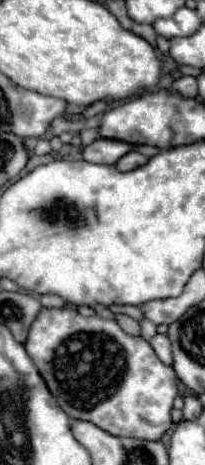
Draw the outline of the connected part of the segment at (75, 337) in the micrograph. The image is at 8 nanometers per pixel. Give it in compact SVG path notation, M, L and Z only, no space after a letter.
M42 307L24 345L50 393L72 419L90 421L118 437L148 441L170 429L172 401L178 395L174 369L158 361L146 339L128 335L114 319L84 317L72 307Z

